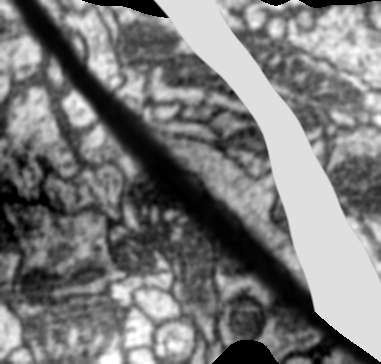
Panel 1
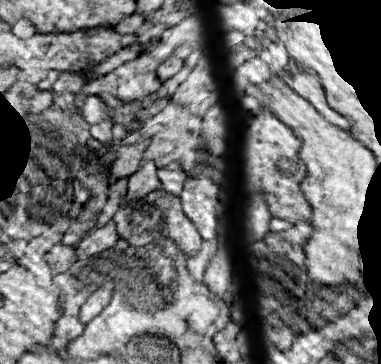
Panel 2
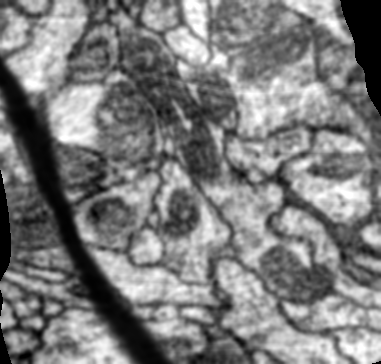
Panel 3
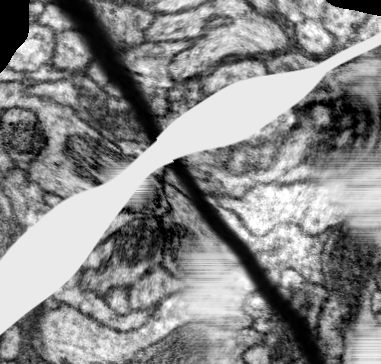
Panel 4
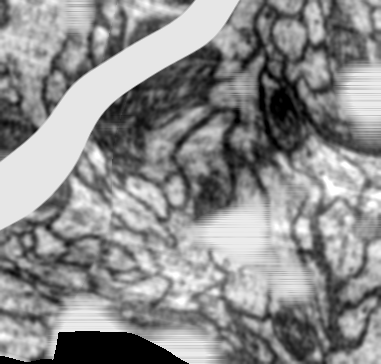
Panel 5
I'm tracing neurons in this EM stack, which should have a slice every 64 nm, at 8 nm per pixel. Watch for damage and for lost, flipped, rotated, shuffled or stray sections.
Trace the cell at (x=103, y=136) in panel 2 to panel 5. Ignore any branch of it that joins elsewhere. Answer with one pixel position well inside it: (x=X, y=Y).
(x=49, y=244)

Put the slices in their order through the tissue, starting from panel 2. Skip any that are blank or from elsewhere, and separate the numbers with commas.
2, 5, 4, 1, 3

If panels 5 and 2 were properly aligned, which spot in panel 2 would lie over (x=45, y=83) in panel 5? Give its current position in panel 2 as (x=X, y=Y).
(x=50, y=263)

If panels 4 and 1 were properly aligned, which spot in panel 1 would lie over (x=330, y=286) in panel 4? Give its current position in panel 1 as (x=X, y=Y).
(x=177, y=59)

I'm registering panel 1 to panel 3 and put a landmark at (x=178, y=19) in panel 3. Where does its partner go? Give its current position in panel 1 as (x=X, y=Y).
(x=162, y=325)

